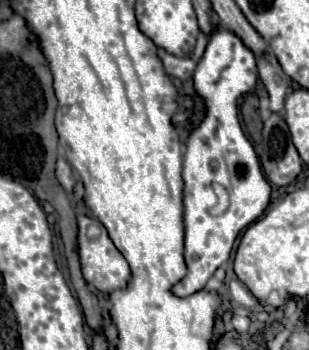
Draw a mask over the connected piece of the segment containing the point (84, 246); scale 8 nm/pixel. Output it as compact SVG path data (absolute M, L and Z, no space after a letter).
M82 214L82 216L78 216L78 230L80 230L78 232L78 252L80 252L80 264L82 264L86 282L104 294L126 288L132 272L130 272L128 262L124 260L122 252L112 244L112 238L108 236L108 230L104 228L104 224L100 224L92 216Z

